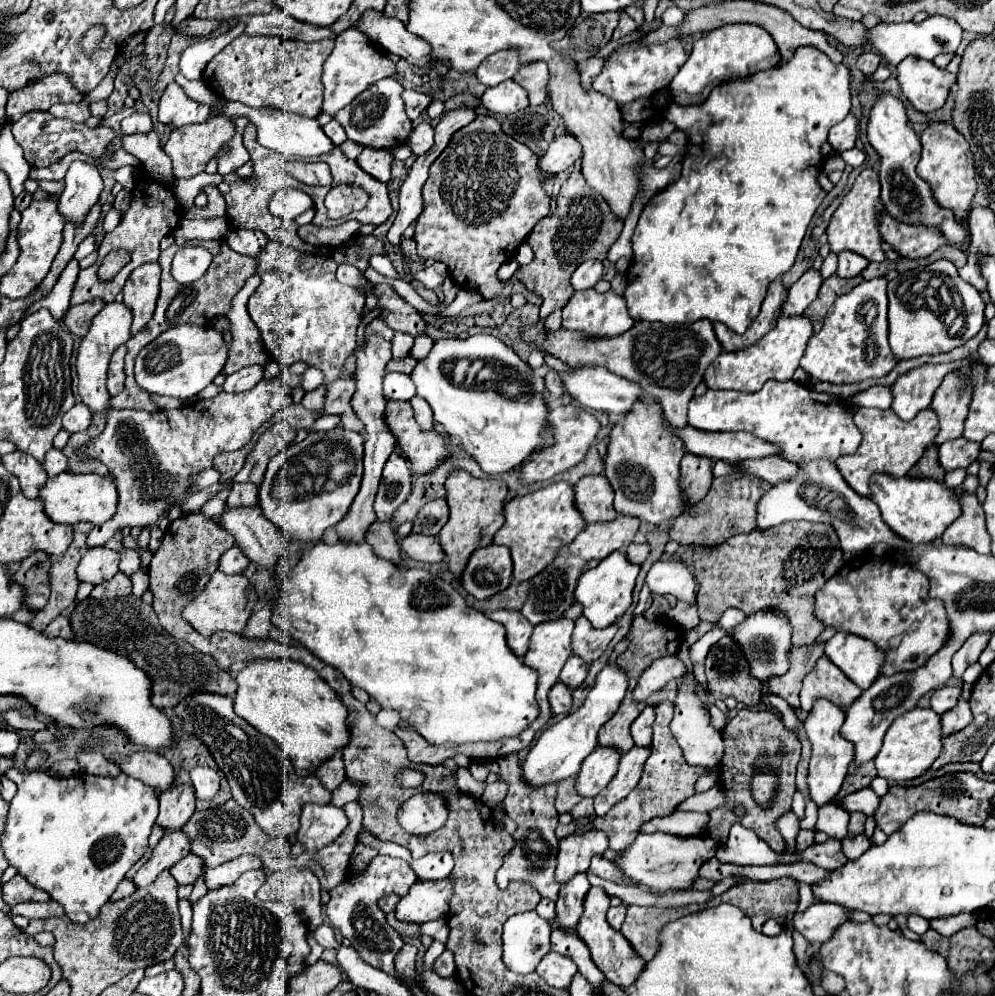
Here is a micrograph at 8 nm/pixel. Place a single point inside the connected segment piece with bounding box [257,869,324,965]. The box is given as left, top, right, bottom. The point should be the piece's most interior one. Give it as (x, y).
(300, 887)

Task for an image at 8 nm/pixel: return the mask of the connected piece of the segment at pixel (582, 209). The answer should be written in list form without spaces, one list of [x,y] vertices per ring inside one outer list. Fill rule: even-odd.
[[[574,169],[570,177],[564,181],[558,197],[556,197],[556,209],[546,219],[538,221],[534,231],[526,237],[528,245],[534,251],[534,259],[530,265],[518,267],[516,277],[520,283],[526,285],[528,291],[538,291],[544,299],[540,307],[540,319],[544,321],[552,311],[562,309],[566,305],[566,299],[574,293],[570,285],[570,275],[574,269],[588,261],[598,259],[604,261],[608,249],[622,233],[622,219],[618,219],[606,199],[592,191],[584,177],[580,175],[580,169]]]

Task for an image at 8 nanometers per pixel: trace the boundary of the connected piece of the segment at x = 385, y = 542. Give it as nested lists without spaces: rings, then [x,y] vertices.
[[[376,521],[366,531],[366,543],[372,545],[374,553],[394,565],[400,565],[400,547],[396,539],[396,531],[388,521]]]

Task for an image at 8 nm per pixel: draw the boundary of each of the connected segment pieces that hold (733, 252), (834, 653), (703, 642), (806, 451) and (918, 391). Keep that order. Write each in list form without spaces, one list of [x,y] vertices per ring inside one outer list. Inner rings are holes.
[[[800,47],[796,55],[788,63],[780,63],[778,67],[770,71],[760,71],[752,77],[746,79],[734,79],[728,81],[720,87],[714,87],[710,97],[702,105],[690,105],[690,107],[680,107],[676,103],[670,103],[664,111],[664,119],[676,125],[676,129],[688,133],[688,145],[686,145],[686,159],[682,161],[682,177],[656,193],[648,205],[642,209],[638,225],[632,235],[632,265],[626,271],[628,277],[628,287],[624,291],[626,307],[632,315],[632,319],[640,321],[660,321],[660,323],[694,323],[698,319],[708,319],[708,321],[720,321],[726,327],[730,327],[734,333],[742,335],[748,325],[758,317],[760,305],[766,297],[768,285],[790,271],[790,267],[796,261],[800,243],[804,239],[806,227],[812,221],[814,211],[820,207],[824,199],[822,187],[816,183],[818,173],[822,171],[822,159],[820,159],[820,147],[826,143],[828,131],[832,125],[840,123],[848,113],[850,113],[850,71],[840,63],[832,63],[822,51],[816,47]]]
[[[834,633],[834,637],[830,641],[826,641],[826,657],[852,681],[856,683],[860,689],[868,689],[874,679],[880,673],[882,667],[882,651],[876,649],[870,641],[858,637],[858,635],[850,635],[850,633]]]
[[[714,627],[710,629],[702,639],[698,639],[692,647],[690,647],[690,659],[696,661],[696,663],[704,663],[710,647],[714,647],[714,643],[718,643],[718,639],[722,639],[724,635],[728,635],[726,629],[722,627]]]
[[[768,381],[766,387],[762,387],[758,393],[740,393],[740,391],[706,391],[702,397],[694,397],[690,401],[688,411],[688,425],[700,431],[748,431],[760,439],[766,439],[780,447],[782,459],[794,459],[794,461],[810,461],[810,459],[828,459],[836,461],[842,455],[854,453],[862,441],[862,433],[856,429],[852,421],[852,413],[844,411],[838,397],[828,393],[816,393],[808,389],[806,385],[794,383],[794,381]]]
[[[968,357],[952,363],[922,365],[918,369],[908,371],[902,377],[898,377],[898,381],[892,387],[892,393],[894,393],[892,411],[902,421],[914,419],[922,409],[930,407],[934,391],[938,389],[938,385],[942,383],[946,373],[966,367],[973,362],[974,358]]]

